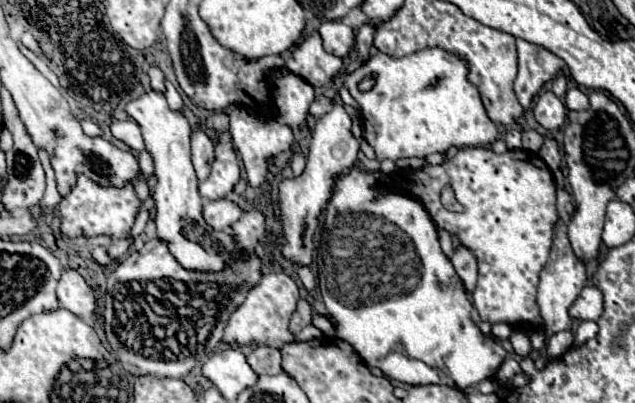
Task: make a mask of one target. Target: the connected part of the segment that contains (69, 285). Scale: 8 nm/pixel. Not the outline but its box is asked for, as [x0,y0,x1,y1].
[58,266,96,320]

